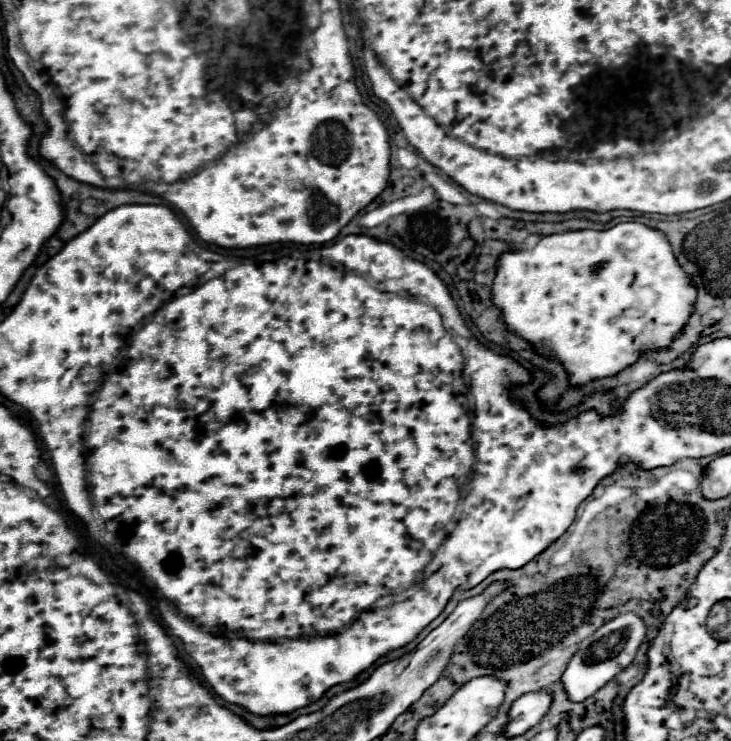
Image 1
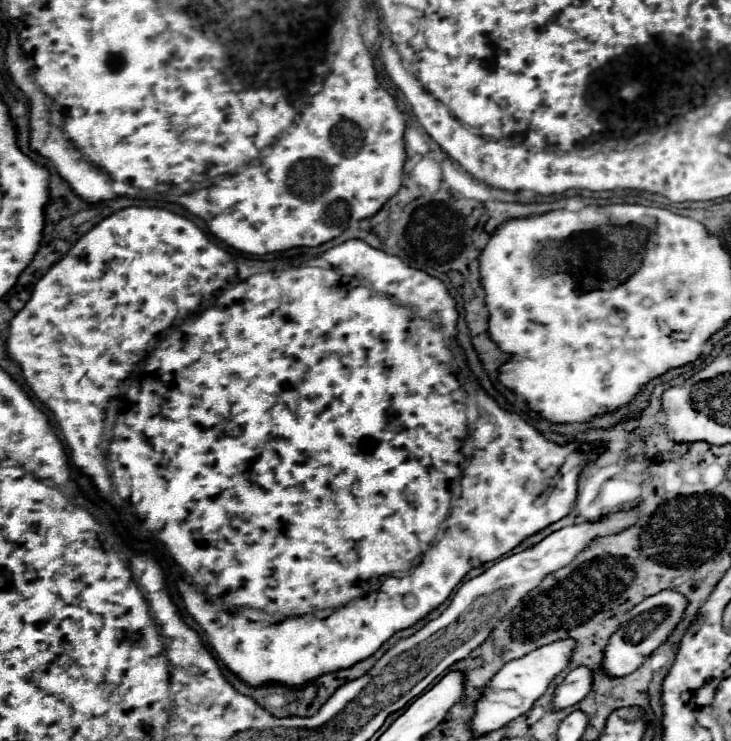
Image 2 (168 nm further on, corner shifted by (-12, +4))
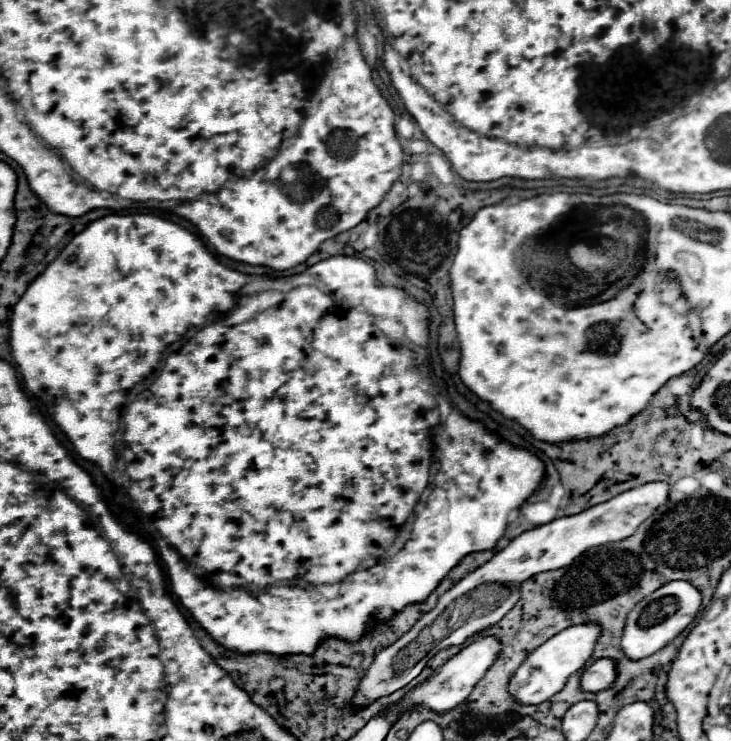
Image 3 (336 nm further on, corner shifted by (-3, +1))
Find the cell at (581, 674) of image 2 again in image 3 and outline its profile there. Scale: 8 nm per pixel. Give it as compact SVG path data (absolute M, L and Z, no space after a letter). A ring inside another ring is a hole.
M597 659L591 667L585 669L581 677L583 691L603 691L611 687L617 679L617 661L615 659Z

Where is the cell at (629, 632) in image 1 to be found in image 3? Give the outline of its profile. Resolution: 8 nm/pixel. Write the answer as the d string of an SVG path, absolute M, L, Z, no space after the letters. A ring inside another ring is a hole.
M671 581L661 585L657 591L653 591L649 597L645 597L641 603L635 605L635 609L629 613L627 627L623 631L621 647L627 653L629 659L643 659L653 655L655 651L663 649L667 643L671 643L677 635L681 635L695 619L695 615L701 609L701 591L685 581Z

